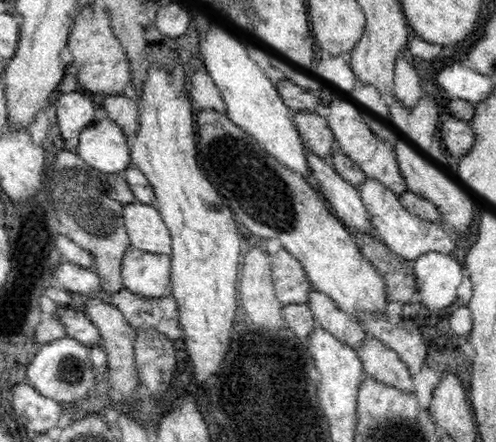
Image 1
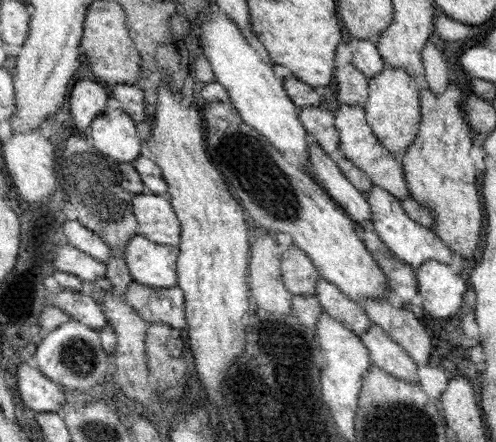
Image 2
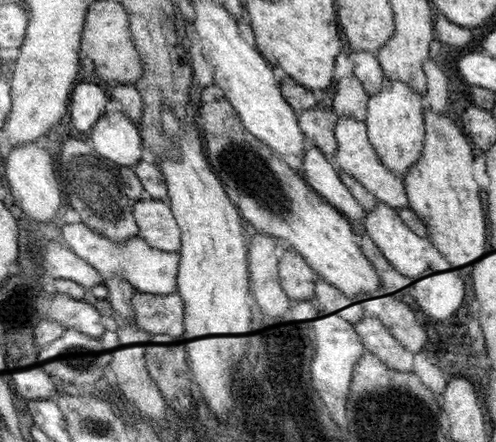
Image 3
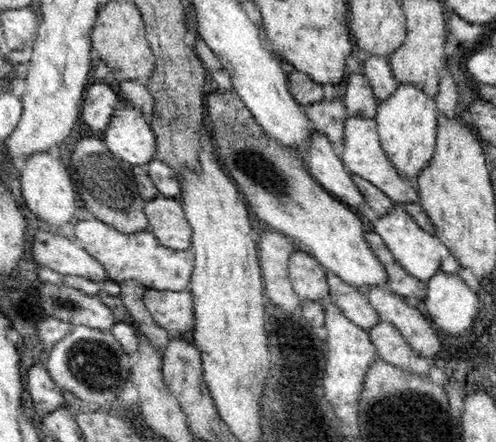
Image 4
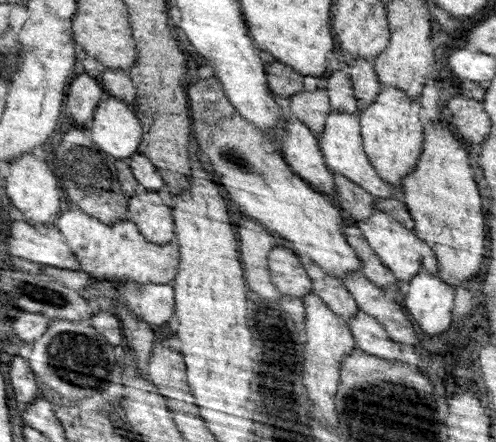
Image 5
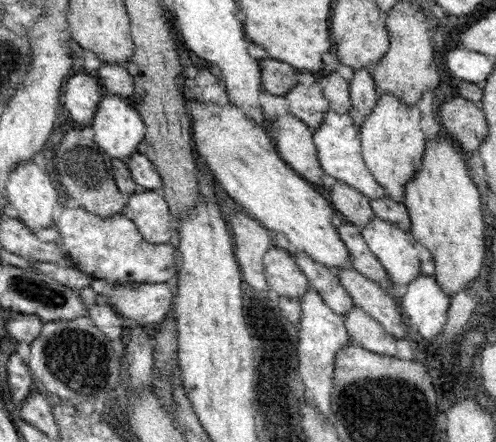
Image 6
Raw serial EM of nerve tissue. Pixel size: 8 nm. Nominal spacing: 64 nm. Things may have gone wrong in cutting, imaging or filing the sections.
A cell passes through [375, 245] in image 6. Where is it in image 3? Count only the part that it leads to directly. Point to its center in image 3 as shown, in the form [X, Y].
[412, 255]

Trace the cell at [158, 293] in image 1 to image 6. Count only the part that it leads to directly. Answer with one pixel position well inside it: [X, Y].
[111, 248]

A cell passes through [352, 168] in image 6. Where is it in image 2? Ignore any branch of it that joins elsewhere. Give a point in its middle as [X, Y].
[358, 142]

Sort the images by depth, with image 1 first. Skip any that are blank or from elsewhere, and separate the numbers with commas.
1, 2, 3, 4, 5, 6

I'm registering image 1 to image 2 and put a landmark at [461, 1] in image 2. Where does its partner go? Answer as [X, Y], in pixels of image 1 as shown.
[433, 20]

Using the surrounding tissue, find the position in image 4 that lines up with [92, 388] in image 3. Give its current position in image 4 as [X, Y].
[111, 403]

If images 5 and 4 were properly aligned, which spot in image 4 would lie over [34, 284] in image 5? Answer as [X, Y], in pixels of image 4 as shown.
[50, 290]

